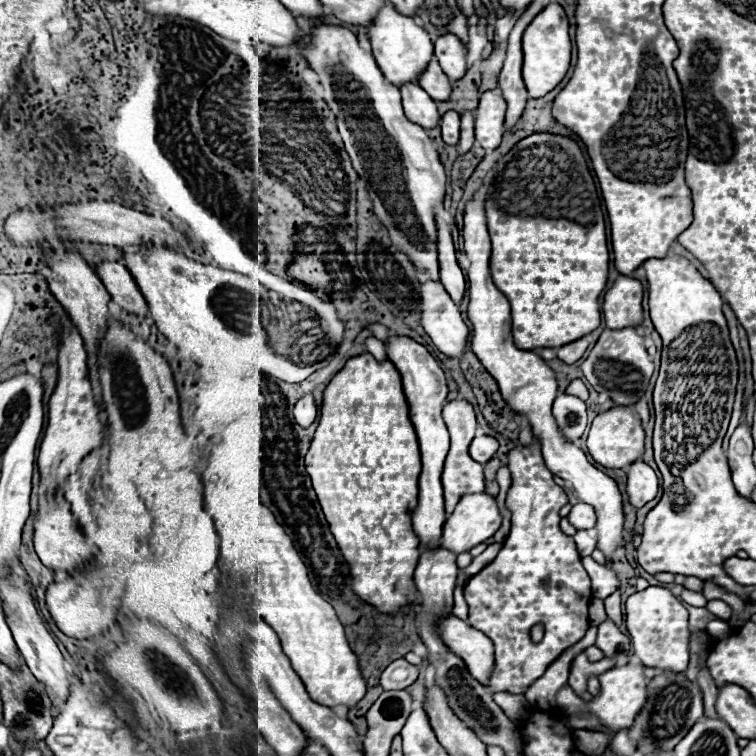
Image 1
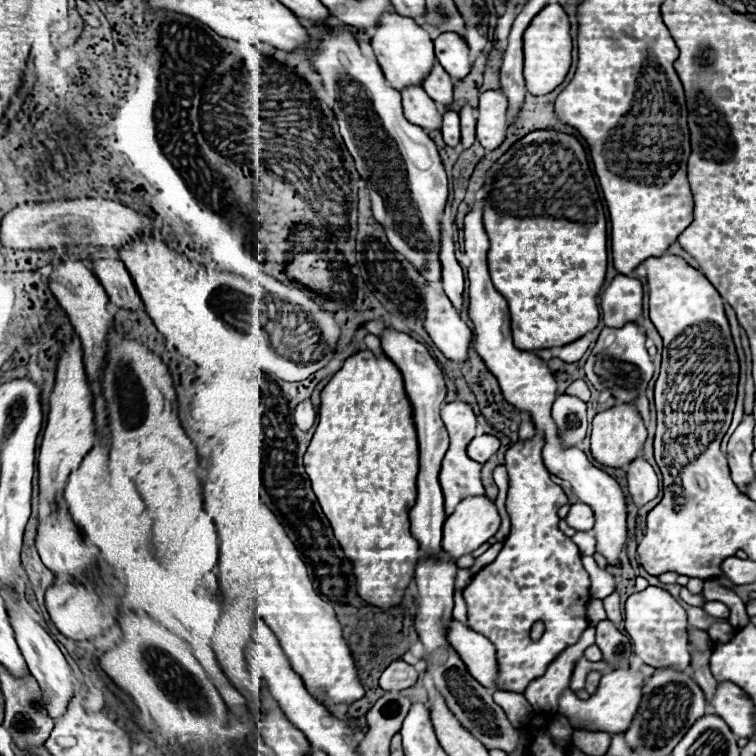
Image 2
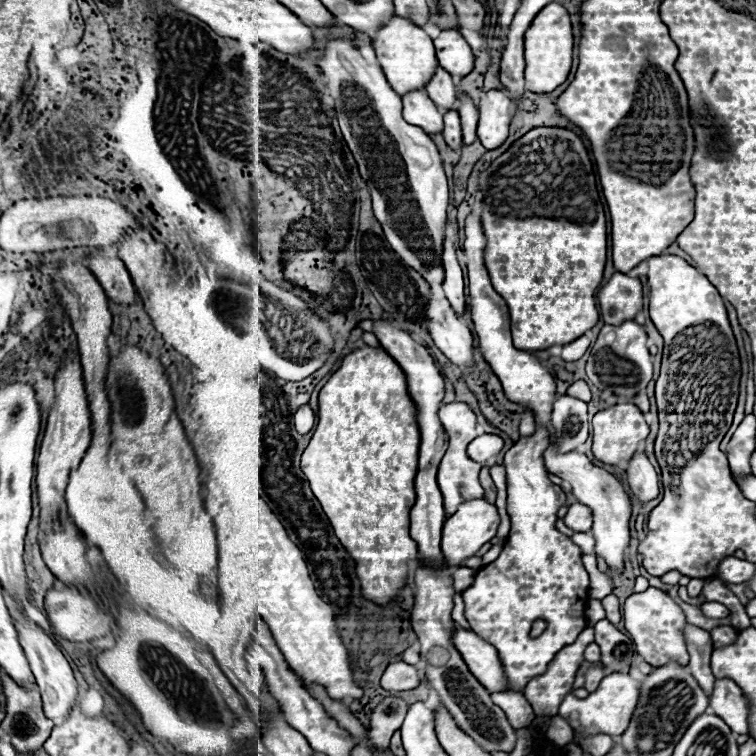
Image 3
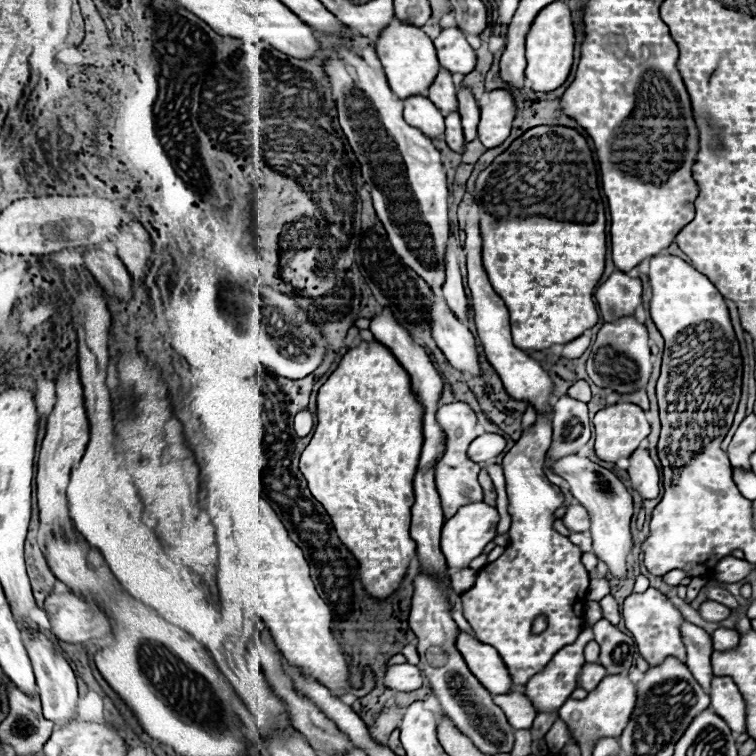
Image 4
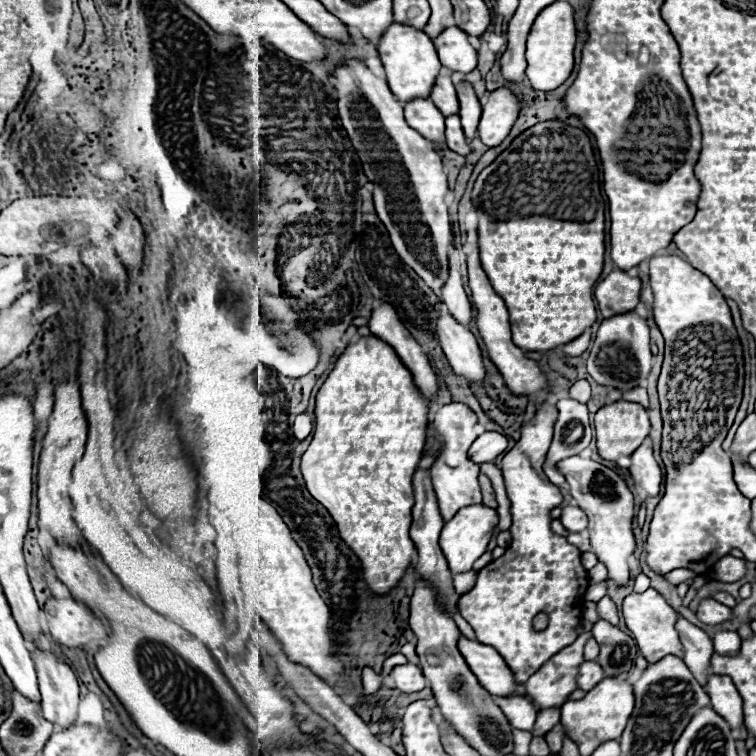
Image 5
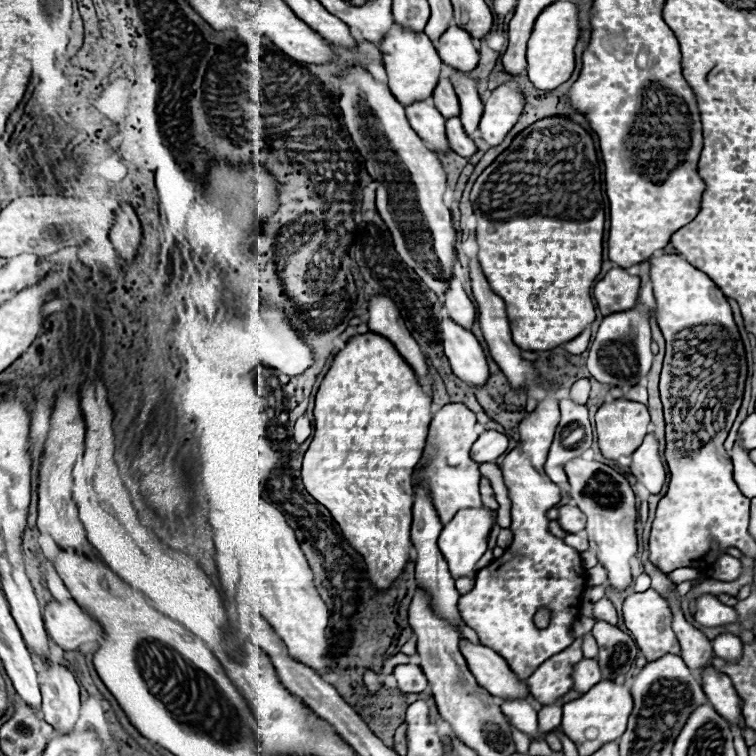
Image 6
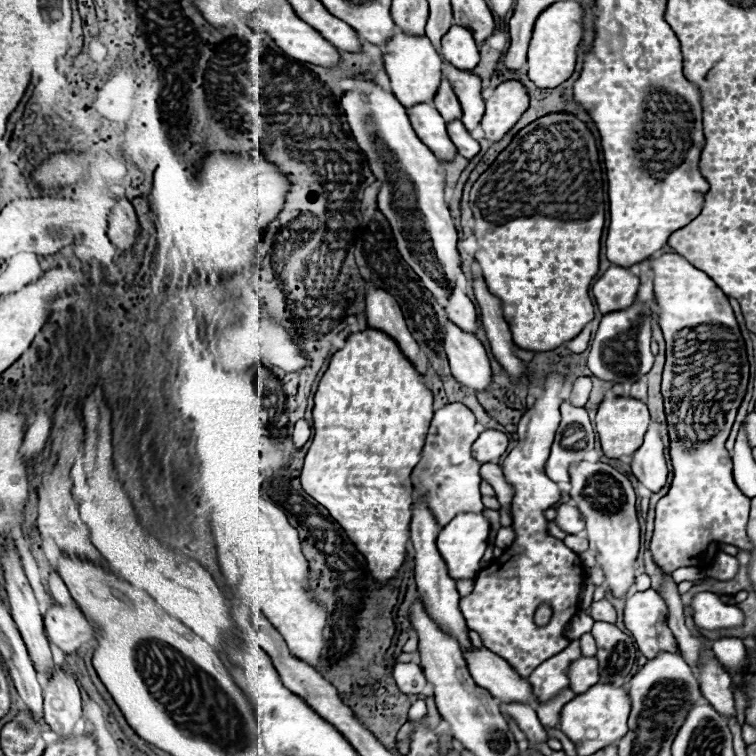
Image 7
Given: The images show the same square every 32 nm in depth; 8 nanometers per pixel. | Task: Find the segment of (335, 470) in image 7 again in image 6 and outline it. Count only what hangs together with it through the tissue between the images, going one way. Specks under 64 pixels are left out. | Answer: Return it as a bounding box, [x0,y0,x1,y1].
[302,332,432,590]

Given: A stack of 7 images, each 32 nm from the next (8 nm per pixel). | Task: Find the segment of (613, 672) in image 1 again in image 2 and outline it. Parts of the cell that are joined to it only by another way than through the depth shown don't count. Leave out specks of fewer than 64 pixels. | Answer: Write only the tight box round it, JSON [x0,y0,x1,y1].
[558,668,644,734]

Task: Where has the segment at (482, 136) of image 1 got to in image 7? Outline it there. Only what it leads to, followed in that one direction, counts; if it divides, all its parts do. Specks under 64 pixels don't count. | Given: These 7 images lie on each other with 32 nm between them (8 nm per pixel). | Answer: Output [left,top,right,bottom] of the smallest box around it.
[480,80,528,144]

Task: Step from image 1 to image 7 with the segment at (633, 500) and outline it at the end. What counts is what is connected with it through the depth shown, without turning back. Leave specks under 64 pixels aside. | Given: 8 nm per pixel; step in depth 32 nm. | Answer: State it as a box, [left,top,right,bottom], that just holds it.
[632,422,668,492]

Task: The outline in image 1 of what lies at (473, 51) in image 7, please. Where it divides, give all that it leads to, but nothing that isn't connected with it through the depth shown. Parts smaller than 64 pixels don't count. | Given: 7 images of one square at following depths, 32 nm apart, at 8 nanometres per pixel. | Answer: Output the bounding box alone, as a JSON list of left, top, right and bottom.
[434,34,468,82]

